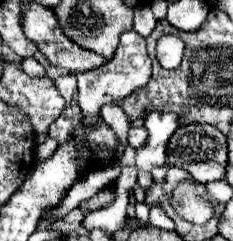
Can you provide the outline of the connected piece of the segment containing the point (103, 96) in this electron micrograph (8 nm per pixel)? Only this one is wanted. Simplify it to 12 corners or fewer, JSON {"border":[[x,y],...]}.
{"border":[[123,32],[113,60],[75,72],[85,126],[151,80],[145,38]]}

